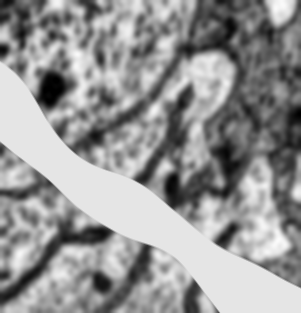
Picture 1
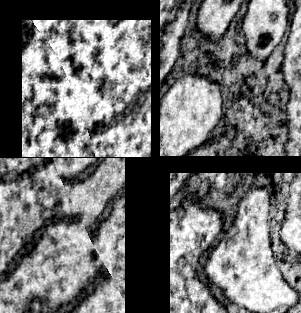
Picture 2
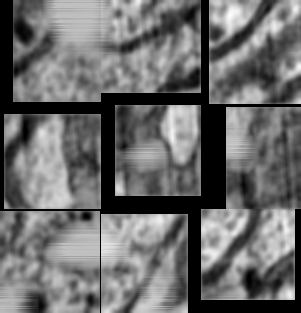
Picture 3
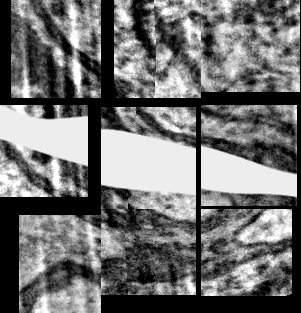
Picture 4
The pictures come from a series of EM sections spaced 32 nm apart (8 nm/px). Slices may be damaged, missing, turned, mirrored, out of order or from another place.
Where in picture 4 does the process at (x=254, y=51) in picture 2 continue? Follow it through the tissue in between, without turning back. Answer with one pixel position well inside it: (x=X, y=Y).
(x=277, y=222)

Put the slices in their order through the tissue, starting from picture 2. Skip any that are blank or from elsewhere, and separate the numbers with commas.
2, 1, 3, 4

